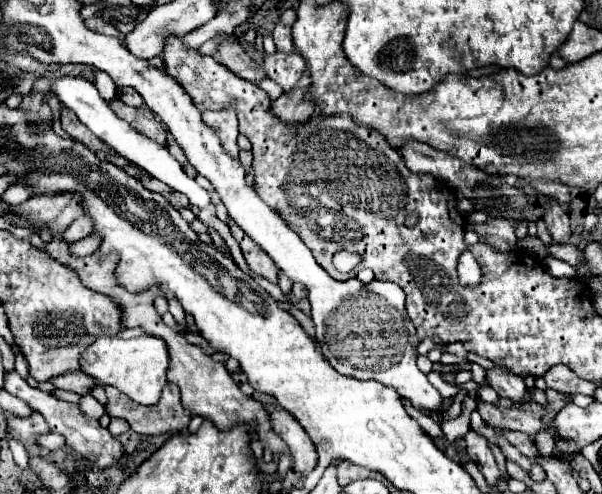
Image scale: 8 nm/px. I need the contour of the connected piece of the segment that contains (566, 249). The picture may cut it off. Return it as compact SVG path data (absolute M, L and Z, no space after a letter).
M550 243L546 245L550 257L556 257L556 259L562 259L566 263L570 263L572 267L578 265L578 259L580 259L580 251L576 249L576 245L570 245L570 243L564 243L564 245L558 245L558 243Z

